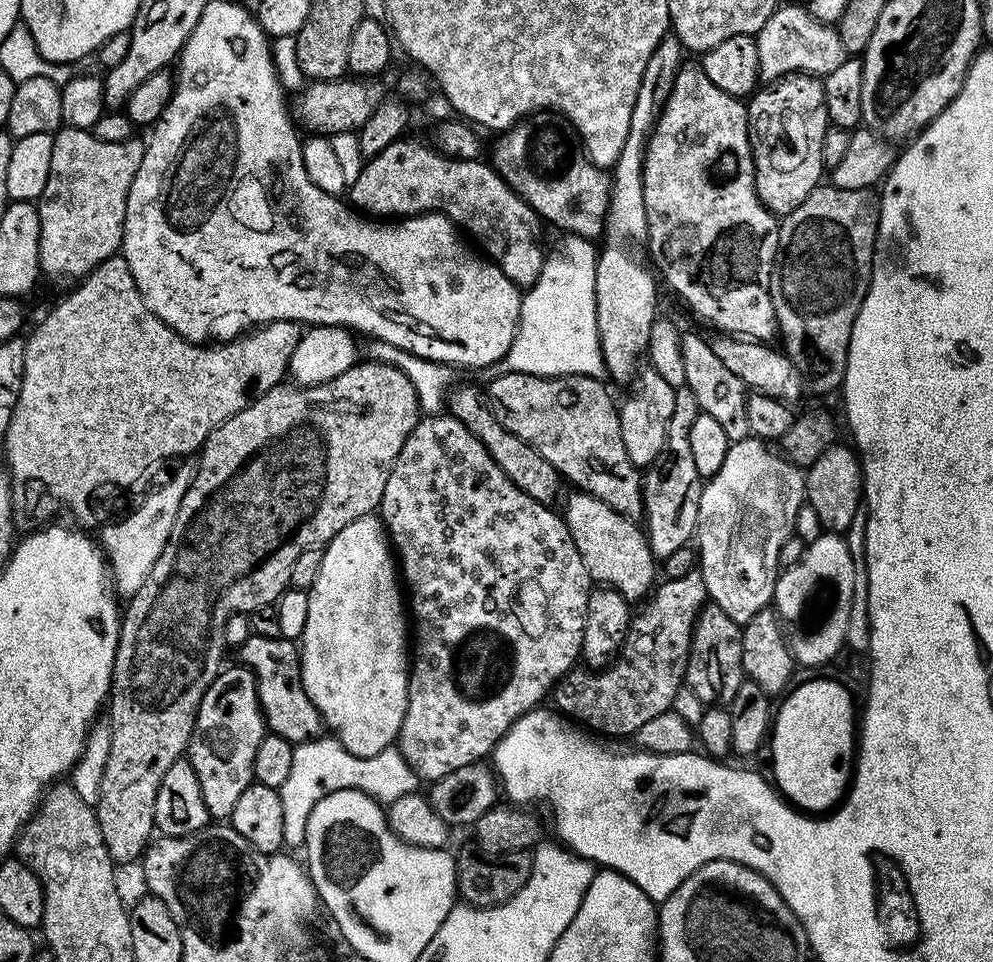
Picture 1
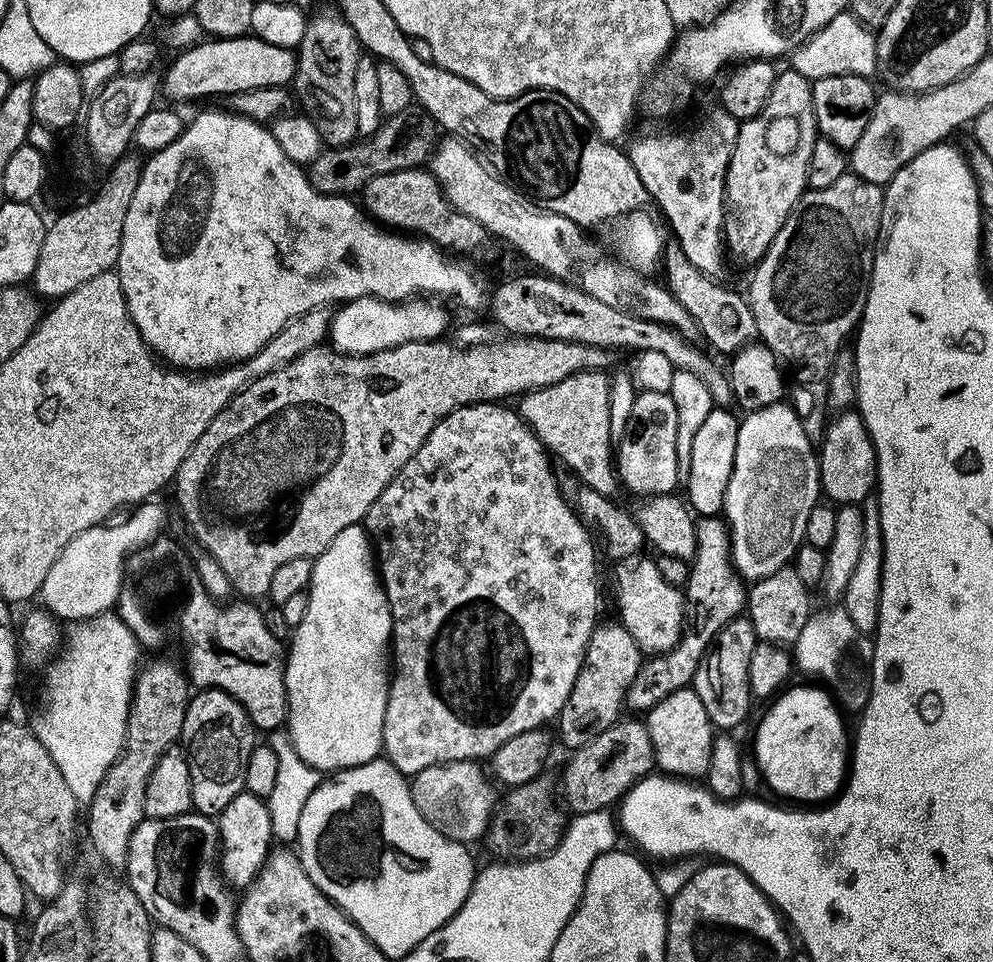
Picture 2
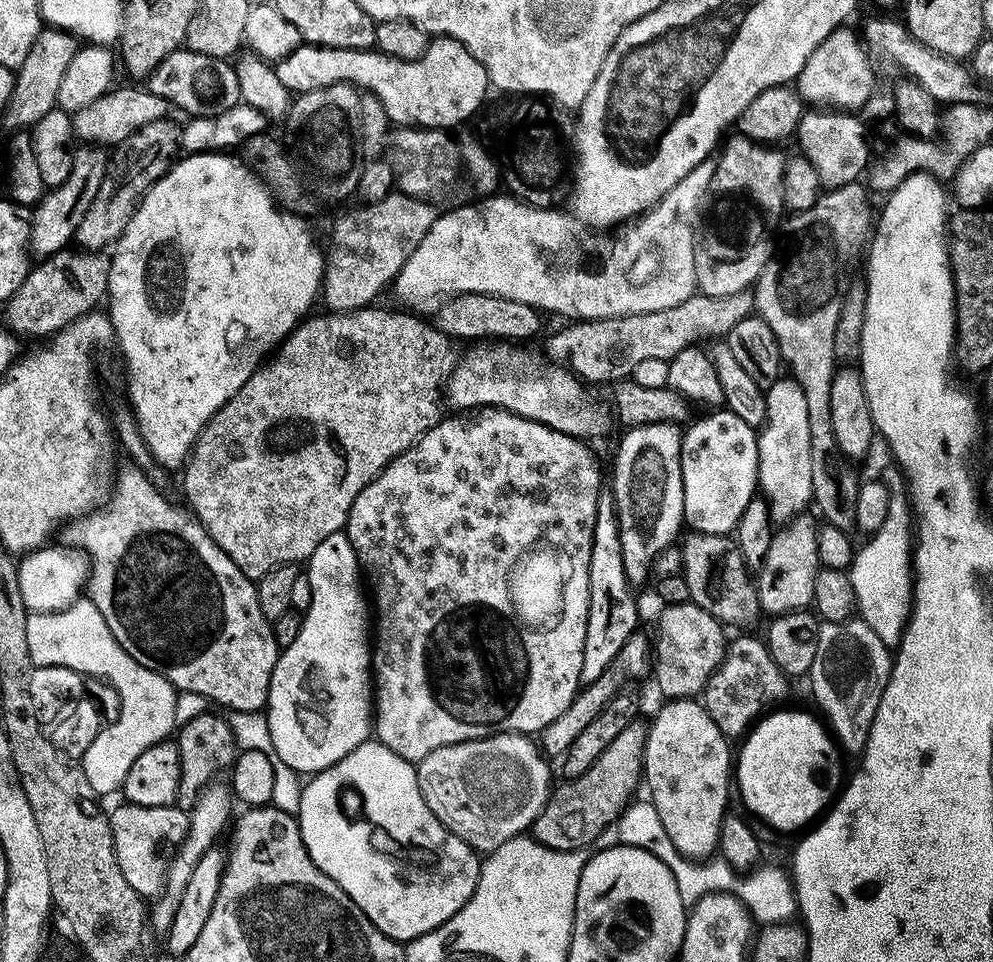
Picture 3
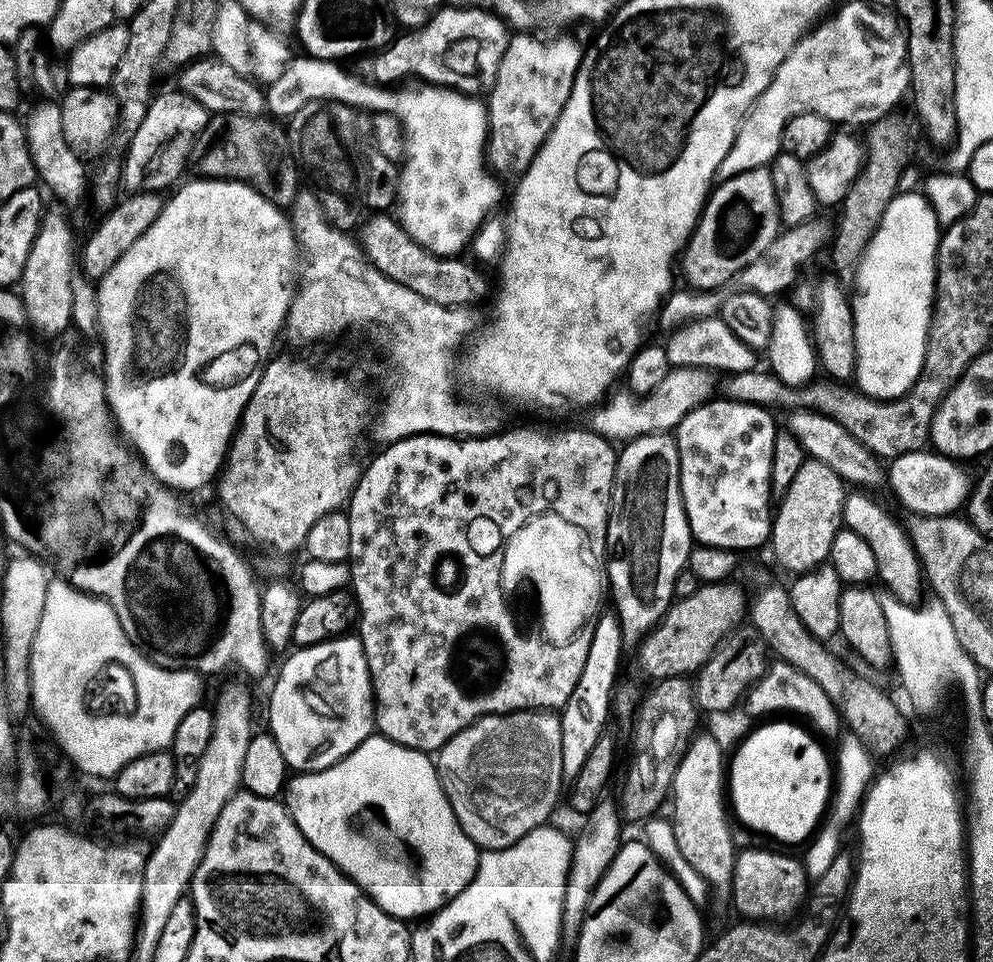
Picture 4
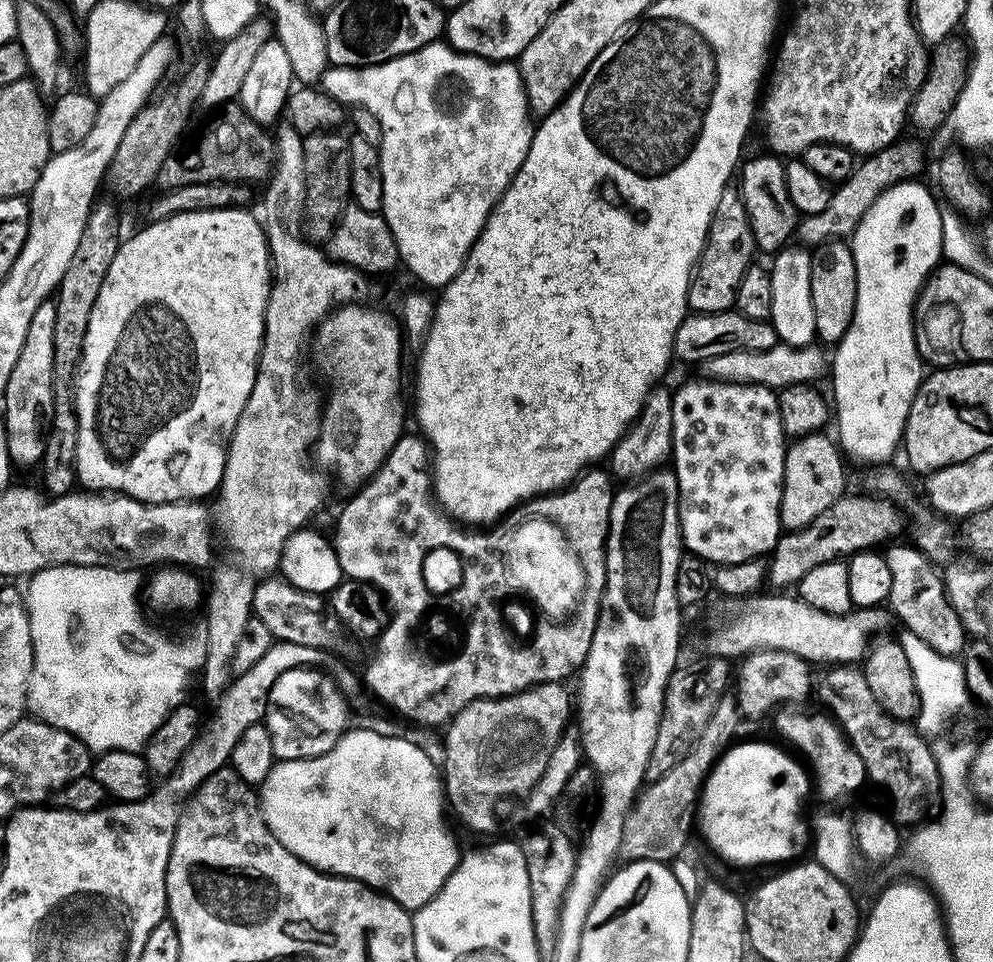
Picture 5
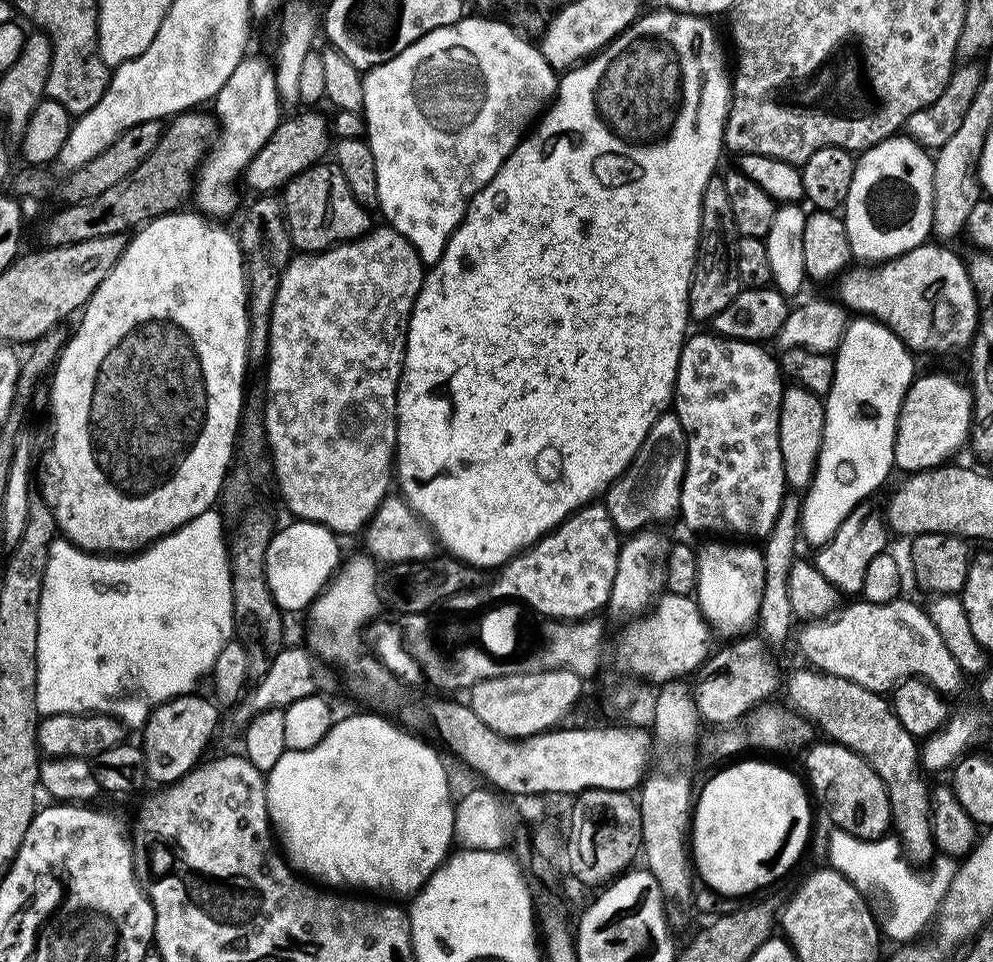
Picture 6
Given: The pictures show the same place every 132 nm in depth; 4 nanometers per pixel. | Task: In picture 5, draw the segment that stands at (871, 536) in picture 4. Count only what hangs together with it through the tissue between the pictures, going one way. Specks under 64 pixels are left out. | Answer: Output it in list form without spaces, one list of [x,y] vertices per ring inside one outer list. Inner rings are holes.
[[[889,545],[885,551],[887,566],[891,572],[891,594],[888,599],[891,611],[900,618],[907,631],[918,638],[931,641],[932,647],[943,653],[956,652],[961,649],[959,644],[964,638],[963,624],[957,618],[952,604],[944,592],[941,575],[932,568],[933,563],[915,545]]]

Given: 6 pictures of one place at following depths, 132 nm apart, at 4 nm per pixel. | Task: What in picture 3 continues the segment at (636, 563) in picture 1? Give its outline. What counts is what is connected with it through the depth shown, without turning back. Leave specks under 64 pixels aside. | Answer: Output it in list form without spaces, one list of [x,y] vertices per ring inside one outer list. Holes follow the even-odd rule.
[[[679,602],[669,604],[664,608],[660,621],[656,628],[660,631],[660,641],[657,639],[654,644],[654,676],[656,672],[656,684],[664,698],[674,700],[686,700],[696,698],[703,693],[712,677],[712,671],[720,666],[724,660],[726,651],[726,639],[724,640],[725,625],[716,620],[706,609],[691,602]]]

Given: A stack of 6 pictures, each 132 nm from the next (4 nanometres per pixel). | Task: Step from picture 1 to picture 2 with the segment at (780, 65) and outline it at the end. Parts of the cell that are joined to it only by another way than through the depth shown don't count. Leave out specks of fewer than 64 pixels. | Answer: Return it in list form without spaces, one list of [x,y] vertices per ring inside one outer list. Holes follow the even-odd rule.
[[[851,11],[838,13],[826,26],[818,29],[813,36],[808,37],[795,52],[791,53],[791,71],[802,74],[807,80],[830,78],[831,76],[867,76],[877,75],[876,53],[877,33],[867,24],[854,16]]]

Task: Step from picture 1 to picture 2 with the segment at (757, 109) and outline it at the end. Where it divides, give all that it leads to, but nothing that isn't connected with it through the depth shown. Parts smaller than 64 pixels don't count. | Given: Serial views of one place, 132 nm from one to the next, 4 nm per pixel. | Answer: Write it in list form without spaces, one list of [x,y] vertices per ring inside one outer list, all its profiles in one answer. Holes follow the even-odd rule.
[[[791,70],[781,71],[774,82],[774,90],[770,90],[766,106],[754,118],[743,121],[738,130],[738,142],[734,146],[724,187],[724,238],[731,255],[733,252],[738,259],[752,260],[751,262],[764,259],[770,242],[777,239],[778,230],[792,212],[794,195],[792,196],[792,180],[788,175],[792,168],[807,169],[817,139],[812,81]]]

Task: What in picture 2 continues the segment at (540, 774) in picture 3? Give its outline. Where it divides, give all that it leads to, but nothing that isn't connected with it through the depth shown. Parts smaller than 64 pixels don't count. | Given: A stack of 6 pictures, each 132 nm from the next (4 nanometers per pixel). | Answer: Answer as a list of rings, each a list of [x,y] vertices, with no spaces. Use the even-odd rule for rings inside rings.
[[[456,760],[446,765],[427,767],[411,779],[411,796],[419,812],[451,840],[472,844],[487,835],[497,805],[495,792],[484,782],[481,766],[477,761]]]

